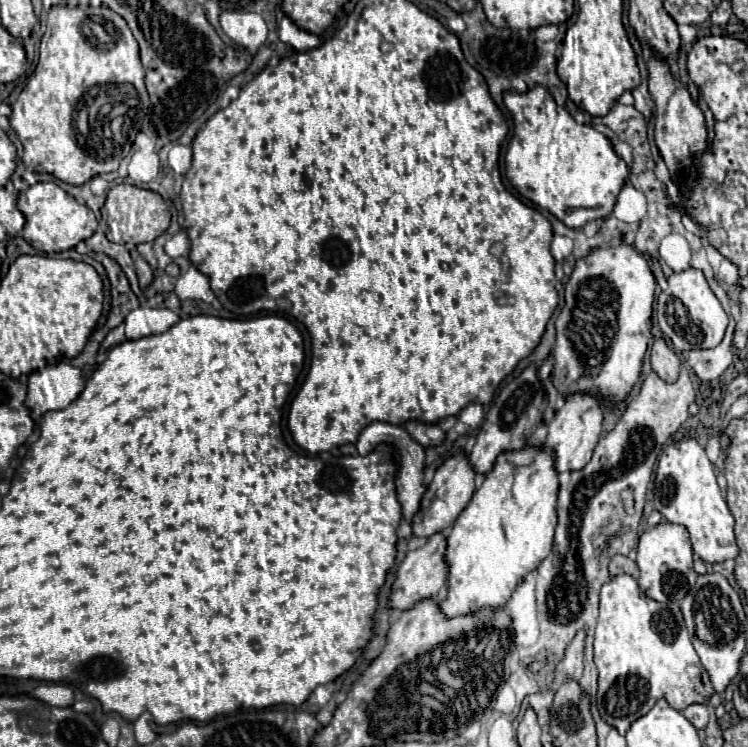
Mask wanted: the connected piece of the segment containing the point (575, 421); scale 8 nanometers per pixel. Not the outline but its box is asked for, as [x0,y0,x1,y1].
[544,394,604,470]

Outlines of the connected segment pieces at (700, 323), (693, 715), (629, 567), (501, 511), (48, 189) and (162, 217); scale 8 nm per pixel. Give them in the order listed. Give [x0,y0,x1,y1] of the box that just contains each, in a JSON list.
[[656,270,728,352],[682,704,708,730],[610,554,640,578],[440,444,558,616],[18,182,98,254],[101,182,170,251]]

